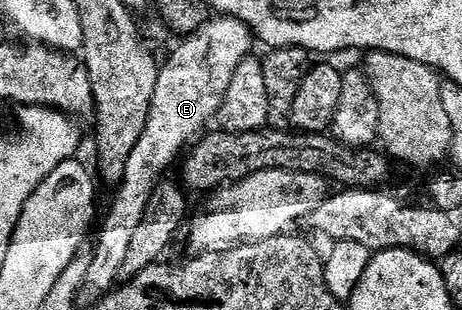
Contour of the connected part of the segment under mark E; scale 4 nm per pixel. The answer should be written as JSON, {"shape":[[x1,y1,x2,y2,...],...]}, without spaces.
{"shape":[[221,16,180,42,182,44,171,53,166,63,161,64,145,131,127,162,123,191,113,203,98,247,93,250,85,284,88,291,105,294,115,288,116,279,121,276,123,263,127,260,133,234,143,220,151,195,182,149,184,151,196,143,212,125,211,121,219,116,232,85,231,79,222,77,224,73,236,76,239,66,251,56,252,41,254,34,246,23]]}

